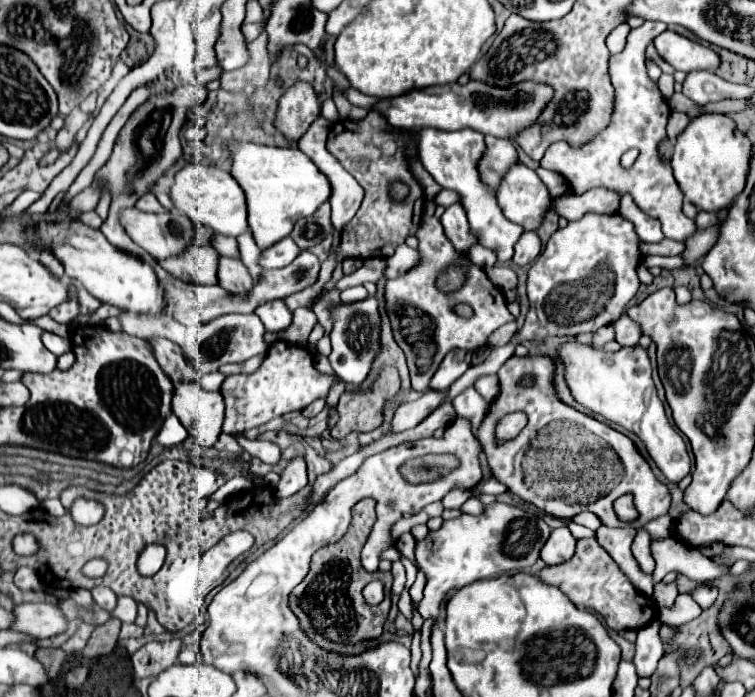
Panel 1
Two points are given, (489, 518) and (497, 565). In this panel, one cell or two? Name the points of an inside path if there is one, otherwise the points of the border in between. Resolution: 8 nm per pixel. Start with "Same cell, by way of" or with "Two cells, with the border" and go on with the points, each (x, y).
Same cell, by way of (491, 540)

